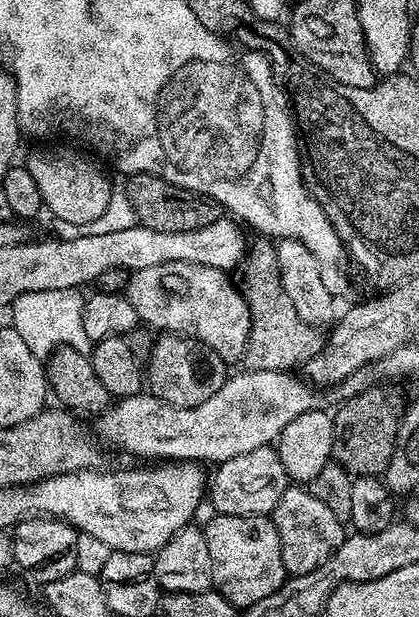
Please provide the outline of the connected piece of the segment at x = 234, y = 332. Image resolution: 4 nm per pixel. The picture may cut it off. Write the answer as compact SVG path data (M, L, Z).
M174 261L164 264L156 264L156 266L133 271L128 277L128 284L125 288L124 295L127 297L128 301L131 302L131 305L138 310L141 321L145 325L147 323L150 324L152 327L158 329L158 332L194 337L196 340L202 341L204 345L210 346L219 357L223 358L226 364L232 364L232 362L239 363L243 359L246 342L249 340L250 314L244 296L241 295L239 289L234 285L233 279L231 282L227 276L229 275L223 269L202 266L201 263Z

